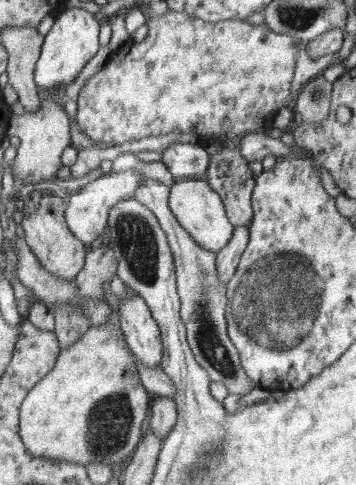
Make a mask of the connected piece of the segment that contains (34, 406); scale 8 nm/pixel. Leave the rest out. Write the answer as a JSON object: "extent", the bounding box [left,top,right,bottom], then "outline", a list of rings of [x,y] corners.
{"extent":[20,282,154,467],"outline":[[[106,282],[106,292],[108,292],[108,294],[106,294],[108,304],[112,306],[112,317],[110,317],[110,321],[106,321],[106,323],[97,327],[91,326],[89,330],[82,335],[82,339],[78,340],[74,345],[62,349],[56,366],[29,392],[29,395],[22,403],[20,412],[20,435],[23,435],[24,443],[26,443],[26,447],[28,447],[28,451],[30,451],[32,455],[48,457],[48,459],[66,459],[66,461],[72,461],[72,463],[86,466],[90,465],[92,461],[100,461],[113,467],[116,463],[128,463],[132,454],[137,450],[142,436],[144,436],[142,426],[144,426],[146,418],[150,417],[150,410],[154,397],[142,382],[138,365],[136,365],[136,359],[134,359],[134,357],[130,355],[130,351],[128,351],[129,343],[126,340],[124,331],[122,331],[122,327],[120,327],[120,297],[116,297],[111,293],[110,282]]]}

